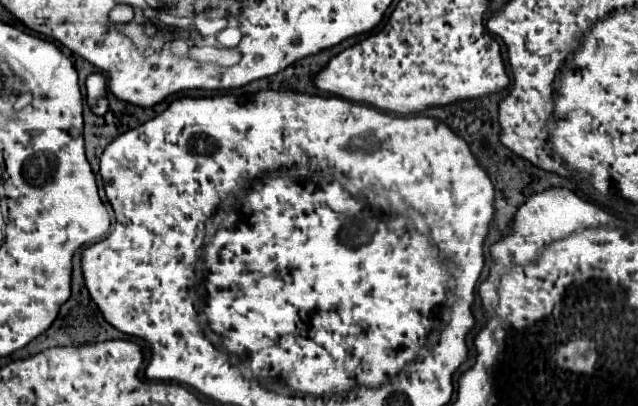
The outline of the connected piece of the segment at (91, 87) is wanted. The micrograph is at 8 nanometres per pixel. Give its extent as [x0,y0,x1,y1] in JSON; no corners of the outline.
[86,74,108,116]

